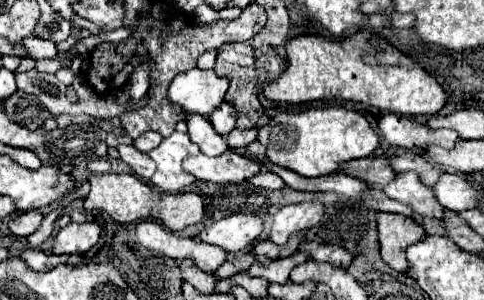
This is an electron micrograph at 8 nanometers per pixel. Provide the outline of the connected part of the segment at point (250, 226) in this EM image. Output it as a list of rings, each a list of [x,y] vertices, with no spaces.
[[[236,213],[218,223],[206,227],[198,239],[210,245],[222,247],[226,253],[238,253],[246,249],[262,233],[260,217],[252,213]]]

